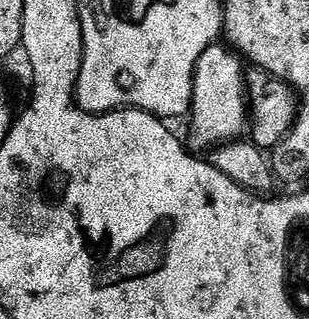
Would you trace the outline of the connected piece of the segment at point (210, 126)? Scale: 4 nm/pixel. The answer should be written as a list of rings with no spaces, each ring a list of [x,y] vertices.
[[[215,42],[210,45],[208,50],[204,50],[204,54],[194,71],[194,89],[192,90],[188,113],[191,128],[190,136],[194,139],[195,146],[193,145],[193,147],[195,149],[206,148],[205,150],[210,150],[217,145],[237,140],[243,135],[248,124],[248,97],[246,95],[244,67],[242,68],[241,63],[243,64],[243,61],[238,53],[221,43]]]

